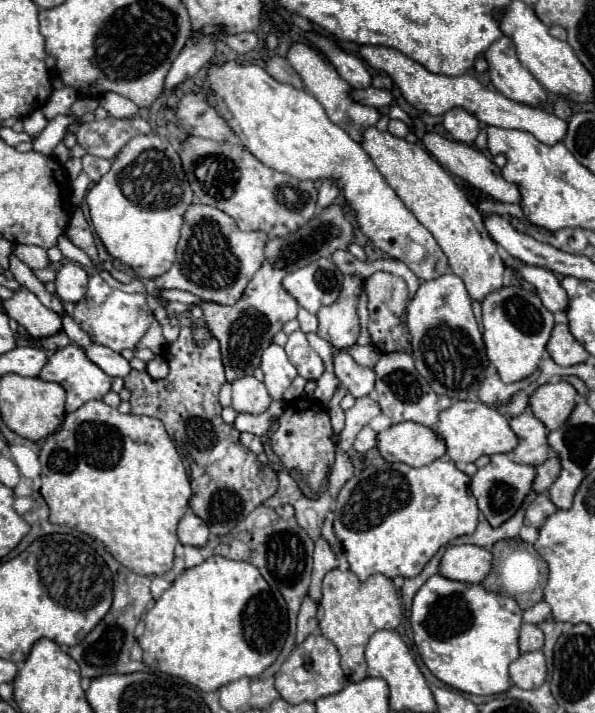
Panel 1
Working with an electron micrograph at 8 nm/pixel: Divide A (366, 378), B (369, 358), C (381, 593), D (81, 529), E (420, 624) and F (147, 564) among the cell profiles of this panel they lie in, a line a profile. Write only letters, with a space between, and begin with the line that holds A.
A
B
C
D F
E

